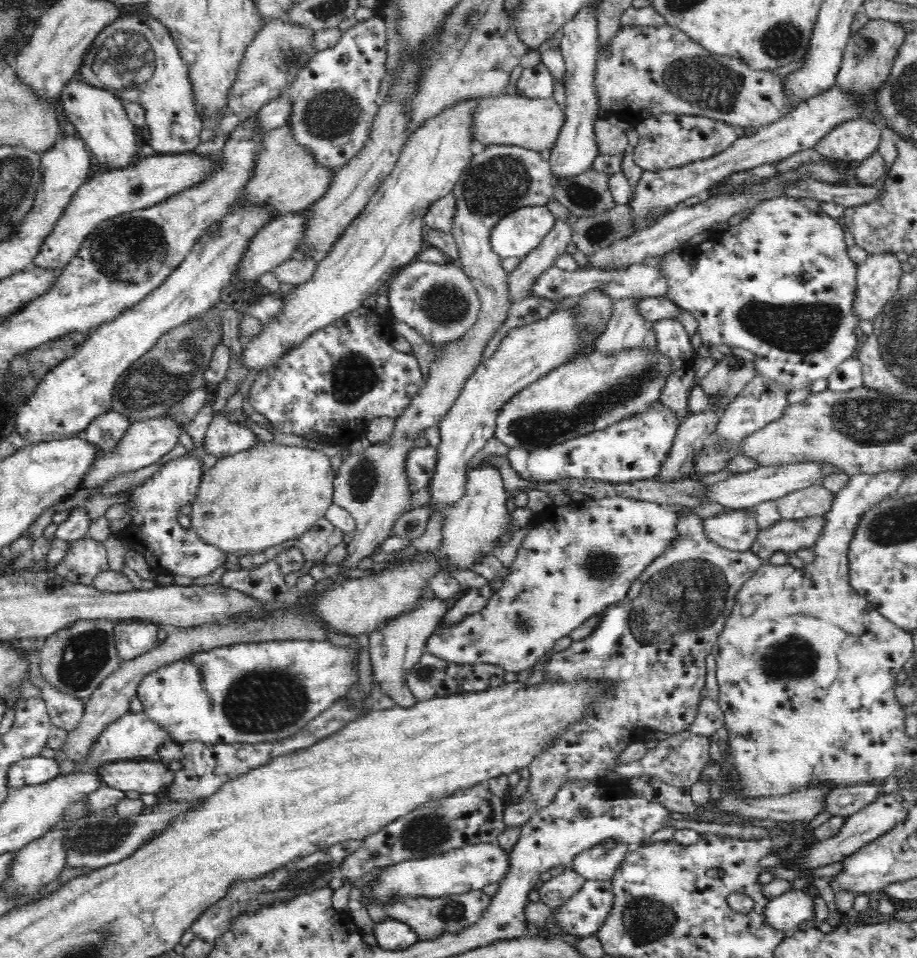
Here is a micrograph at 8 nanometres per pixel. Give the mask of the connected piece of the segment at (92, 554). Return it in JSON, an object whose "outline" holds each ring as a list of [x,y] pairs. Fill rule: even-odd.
{"outline":[[[83,537],[68,542],[66,556],[55,572],[73,584],[92,585],[99,572],[108,569],[107,554],[102,542]]]}

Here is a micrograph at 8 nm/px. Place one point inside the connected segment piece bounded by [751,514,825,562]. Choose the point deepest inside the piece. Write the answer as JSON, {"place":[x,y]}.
{"place":[787,536]}

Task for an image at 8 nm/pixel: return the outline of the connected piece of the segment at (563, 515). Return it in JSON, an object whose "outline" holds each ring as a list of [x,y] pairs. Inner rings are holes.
{"outline":[[[588,497],[581,501],[570,501],[570,503],[562,506],[552,503],[542,512],[533,514],[530,518],[532,528],[527,532],[521,542],[521,546],[516,551],[516,557],[512,566],[509,568],[509,576],[504,579],[503,585],[496,591],[486,607],[480,612],[476,612],[472,616],[468,616],[466,620],[462,620],[460,624],[452,626],[452,628],[444,628],[444,630],[436,630],[432,637],[425,645],[425,652],[431,652],[439,656],[444,662],[456,664],[494,664],[502,667],[508,672],[520,672],[534,666],[537,661],[545,659],[557,640],[562,637],[568,637],[568,634],[583,624],[588,618],[598,613],[602,613],[612,604],[618,603],[628,595],[629,587],[633,584],[633,580],[637,580],[640,574],[654,561],[660,554],[672,544],[672,540],[676,538],[676,522],[678,522],[678,512],[667,512],[660,507],[658,503],[646,502],[644,500],[636,500],[620,497],[604,497],[596,499]]]}

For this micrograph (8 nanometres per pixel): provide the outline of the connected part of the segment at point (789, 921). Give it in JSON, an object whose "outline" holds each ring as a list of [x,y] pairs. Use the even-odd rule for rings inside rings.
{"outline":[[[797,885],[782,895],[769,899],[766,908],[764,908],[764,923],[778,931],[795,931],[798,924],[802,924],[808,918],[813,919],[812,912],[814,912],[814,899],[800,890]]]}

